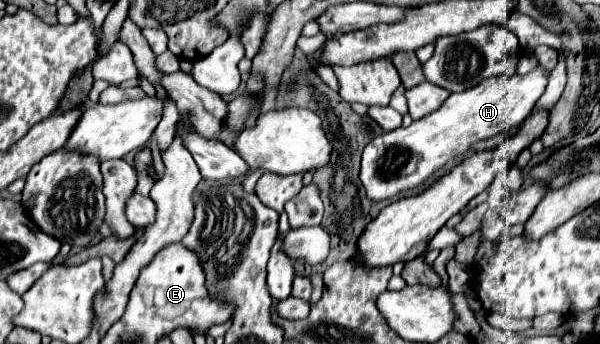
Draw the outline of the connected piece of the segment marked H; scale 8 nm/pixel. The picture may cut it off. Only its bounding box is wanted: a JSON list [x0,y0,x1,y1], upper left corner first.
[360,66,548,202]

